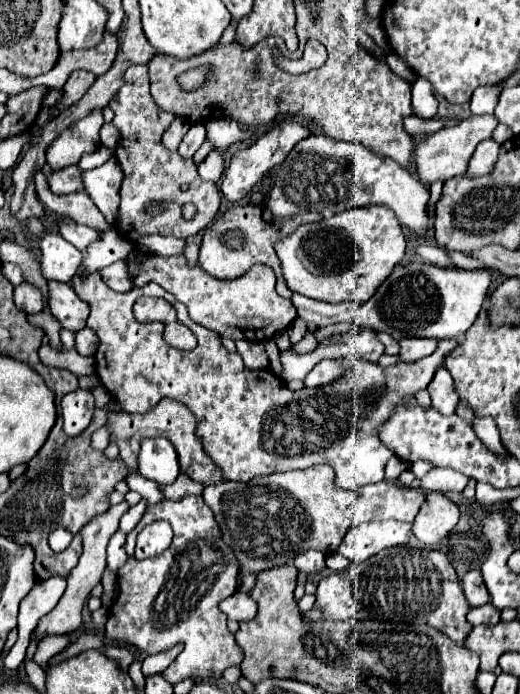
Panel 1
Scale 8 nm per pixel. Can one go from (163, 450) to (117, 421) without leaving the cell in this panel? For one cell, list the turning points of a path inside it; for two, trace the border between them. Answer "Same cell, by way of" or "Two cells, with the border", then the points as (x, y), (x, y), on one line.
Two cells, with the border (138, 473), (138, 457), (141, 442), (144, 442), (145, 438), (158, 435), (172, 441), (177, 451), (182, 471)

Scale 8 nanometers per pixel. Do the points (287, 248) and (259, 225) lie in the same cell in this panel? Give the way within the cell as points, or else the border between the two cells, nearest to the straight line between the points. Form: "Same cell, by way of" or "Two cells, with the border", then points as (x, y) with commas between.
Two cells, with the border (296, 293), (294, 290), (291, 290), (290, 286), (287, 286), (281, 260), (277, 256), (275, 246), (277, 242), (295, 232), (299, 226), (322, 221)

